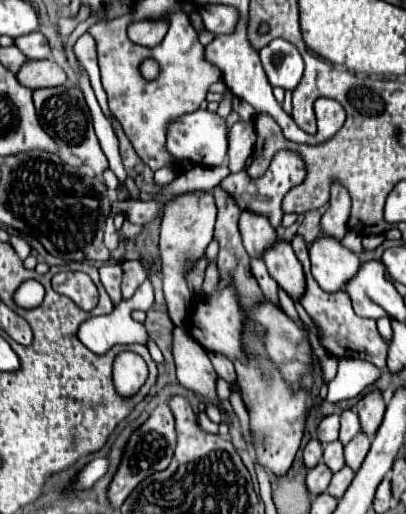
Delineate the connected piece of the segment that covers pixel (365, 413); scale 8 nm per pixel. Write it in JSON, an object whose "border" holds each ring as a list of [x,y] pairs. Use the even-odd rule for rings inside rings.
{"border":[[[371,391],[367,393],[359,403],[357,403],[357,415],[361,421],[361,431],[369,437],[375,435],[375,431],[379,429],[379,423],[383,421],[385,415],[385,403],[379,391]]]}

